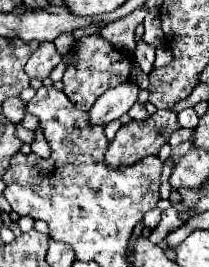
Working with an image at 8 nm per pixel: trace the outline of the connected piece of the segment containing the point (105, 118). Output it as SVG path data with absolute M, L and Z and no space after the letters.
M124 82L122 86L116 86L108 92L104 92L94 106L88 110L88 122L94 124L108 124L112 120L118 120L124 116L134 102L138 100L138 86L132 82Z

